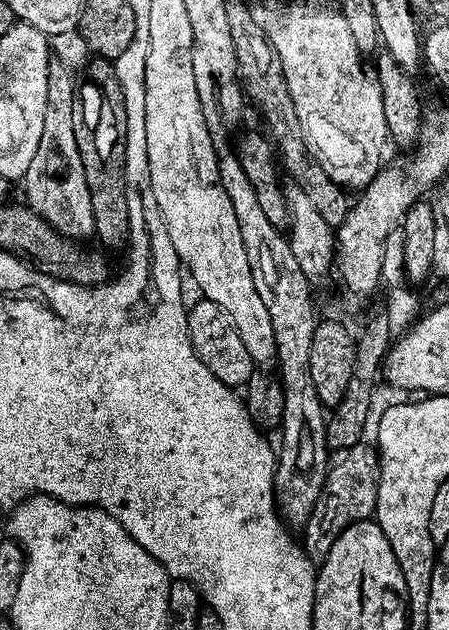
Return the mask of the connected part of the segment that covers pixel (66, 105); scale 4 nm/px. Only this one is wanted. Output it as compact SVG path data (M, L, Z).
M58 58L51 59L48 66L48 107L44 110L44 134L40 134L40 146L36 146L36 154L32 157L32 166L28 166L25 176L20 181L20 187L26 191L26 200L24 200L25 207L29 208L31 212L37 214L39 219L43 220L45 224L50 224L52 228L61 236L65 236L71 240L79 242L85 241L94 236L94 215L92 214L92 198L88 194L88 178L84 178L84 162L80 162L80 146L76 146L76 134L72 130L72 98L74 97L74 81L75 77L70 76L70 72L64 65L58 61Z

